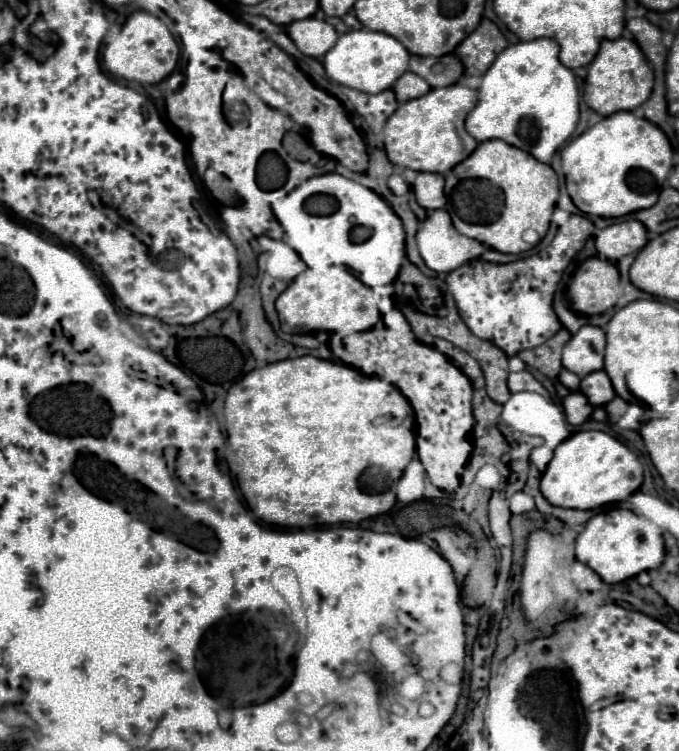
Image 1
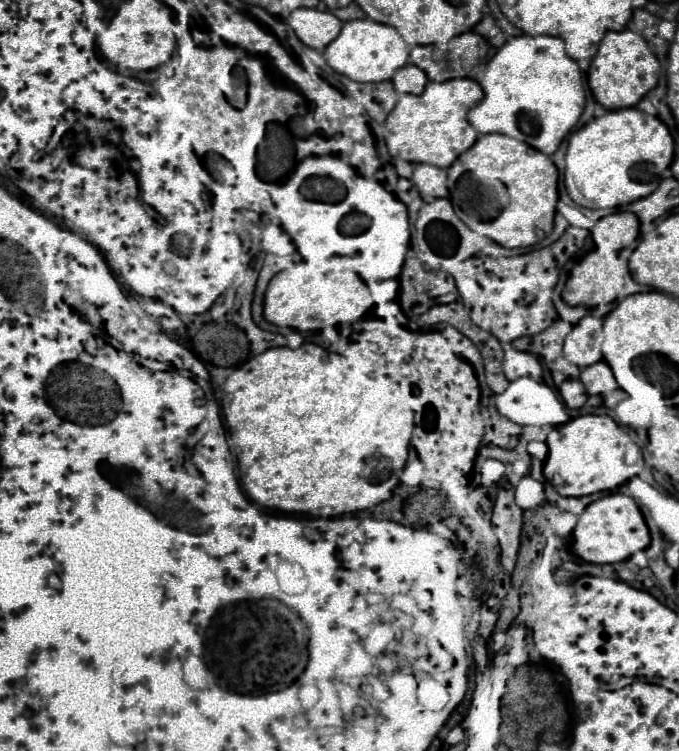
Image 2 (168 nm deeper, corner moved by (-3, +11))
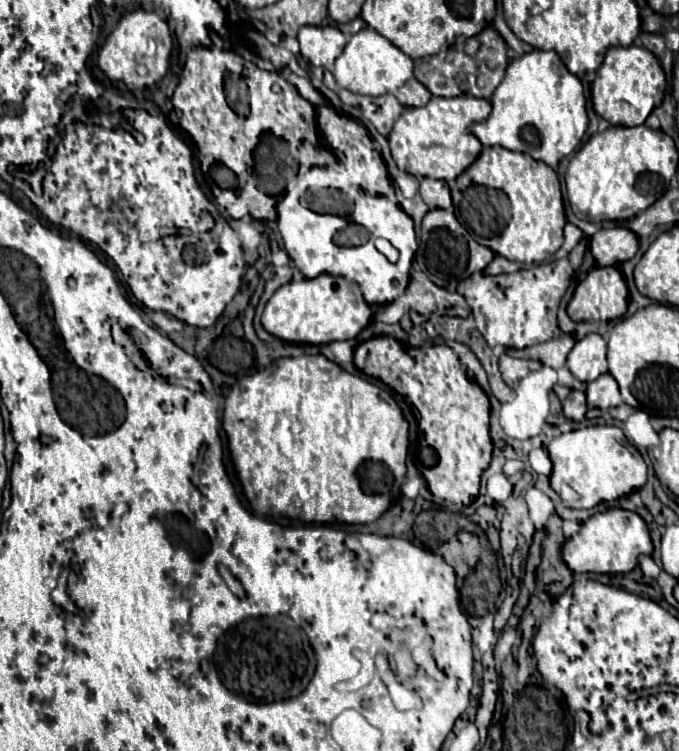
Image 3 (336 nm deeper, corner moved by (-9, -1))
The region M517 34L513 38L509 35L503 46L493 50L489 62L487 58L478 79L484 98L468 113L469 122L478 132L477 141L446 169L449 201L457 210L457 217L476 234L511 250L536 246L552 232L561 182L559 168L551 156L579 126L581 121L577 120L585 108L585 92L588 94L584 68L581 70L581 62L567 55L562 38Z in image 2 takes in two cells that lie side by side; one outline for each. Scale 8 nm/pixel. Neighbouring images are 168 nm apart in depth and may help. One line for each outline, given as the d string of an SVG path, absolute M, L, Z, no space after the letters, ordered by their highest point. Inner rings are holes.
M517 33L519 36L509 35L503 46L491 52L493 58L488 58L480 79L479 85L483 88L484 98L476 106L472 106L468 113L471 125L480 134L504 134L514 140L521 140L537 148L537 151L552 156L560 147L561 143L579 126L578 121L585 108L585 85L584 68L581 62L573 60L566 52L566 44L559 36L541 34Z
M480 134L477 137L477 141L472 144L471 147L467 148L465 152L462 152L462 154L459 155L459 157L457 157L457 159L454 160L446 170L448 172L447 184L449 190L449 201L451 201L453 208L457 210L457 217L463 221L469 229L476 232L476 234L485 238L490 238L490 240L497 242L497 244L512 250L529 246L533 247L534 245L536 246L552 232L554 217L556 214L555 208L558 203L558 188L561 186L561 182L559 168L557 168L551 156L546 155L544 152L537 151L537 148L529 146L526 142L514 140L513 138L509 138L509 136L504 136L504 134Z

